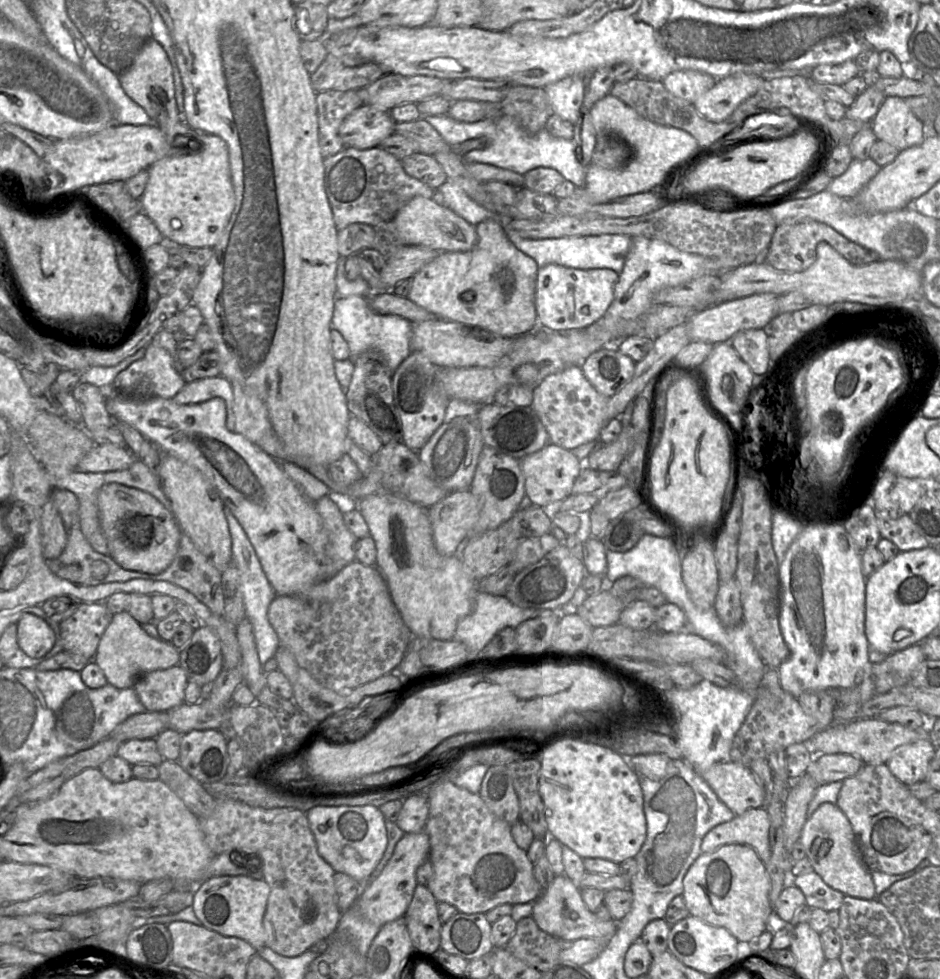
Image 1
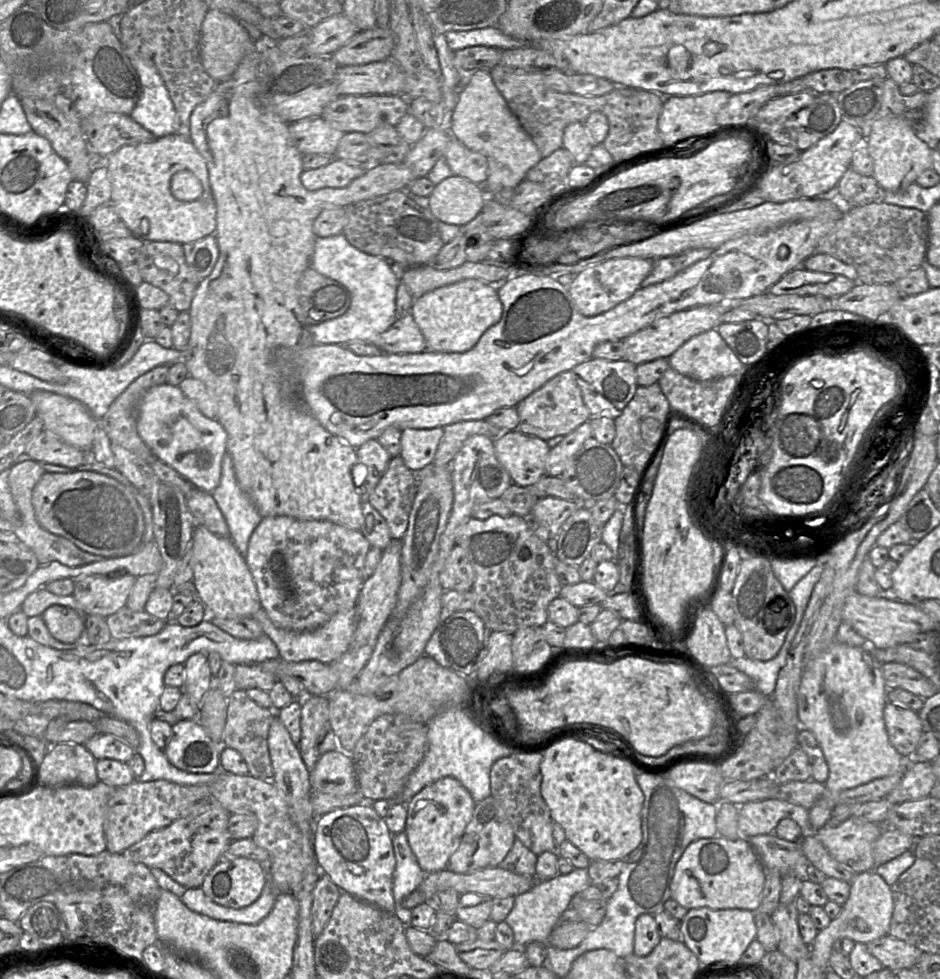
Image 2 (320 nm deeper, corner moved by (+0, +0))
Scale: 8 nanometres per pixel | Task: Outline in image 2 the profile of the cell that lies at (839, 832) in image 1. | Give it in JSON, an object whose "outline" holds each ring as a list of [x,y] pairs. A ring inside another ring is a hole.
{"outline":[[[764,799],[739,806],[738,830],[740,837],[750,838],[752,836],[774,833],[779,821],[784,818],[794,820],[803,830],[803,837],[806,833],[814,833],[811,831],[808,809],[780,799]]]}

